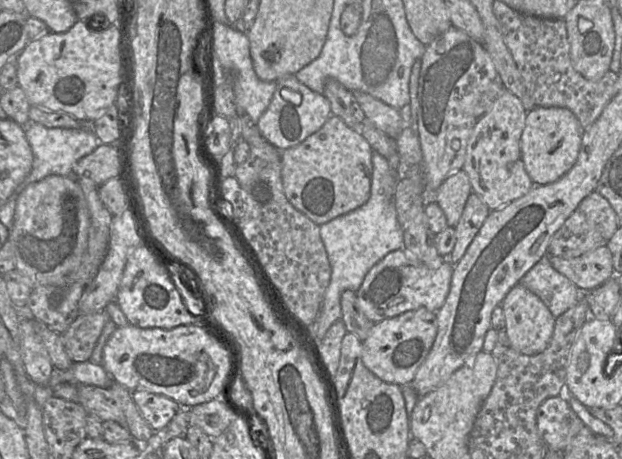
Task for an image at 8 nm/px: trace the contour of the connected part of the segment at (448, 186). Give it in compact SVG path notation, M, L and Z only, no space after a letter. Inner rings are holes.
M463 169L450 174L436 190L433 200L443 210L448 227L457 225L471 193L471 183Z

